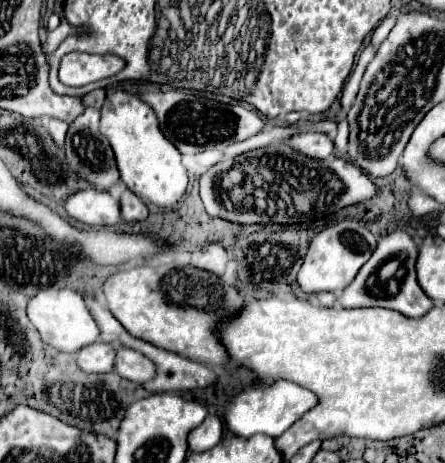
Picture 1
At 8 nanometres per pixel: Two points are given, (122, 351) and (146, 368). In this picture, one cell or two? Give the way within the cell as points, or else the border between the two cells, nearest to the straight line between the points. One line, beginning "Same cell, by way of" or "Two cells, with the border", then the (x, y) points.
Same cell, by way of (136, 358)

